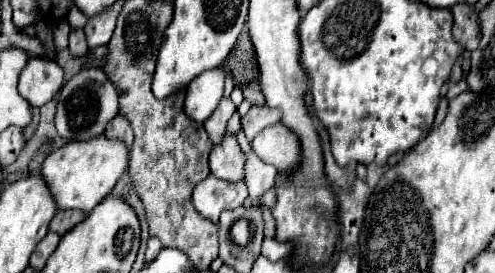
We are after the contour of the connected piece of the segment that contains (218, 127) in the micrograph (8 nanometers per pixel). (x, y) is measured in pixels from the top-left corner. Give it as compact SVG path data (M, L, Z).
M224 97L218 105L218 109L214 111L214 115L204 123L206 127L206 133L208 137L214 141L214 143L220 143L224 139L224 133L226 133L226 123L228 119L232 117L232 113L236 111L236 105L232 103L230 97Z

